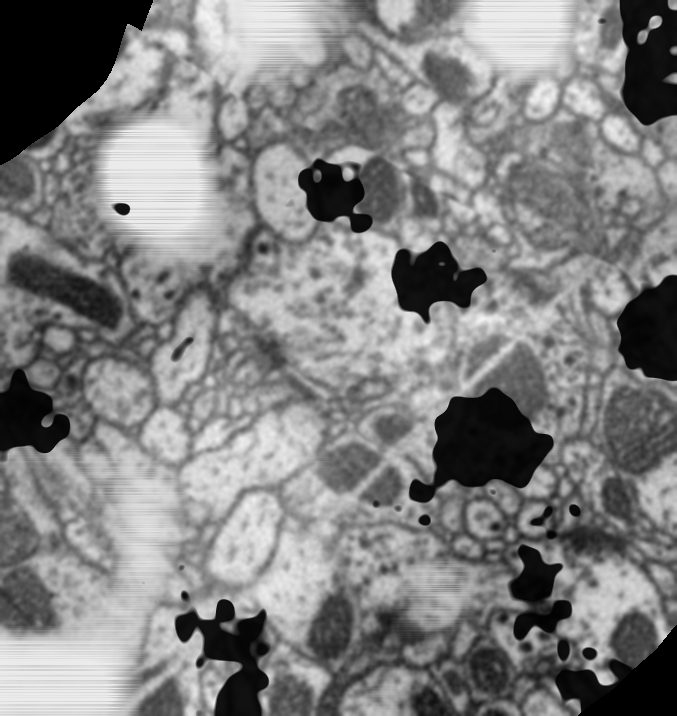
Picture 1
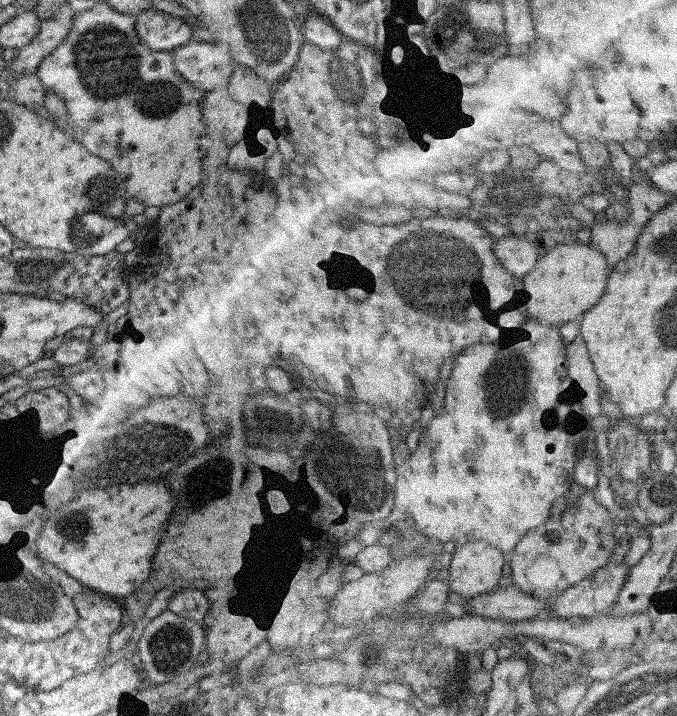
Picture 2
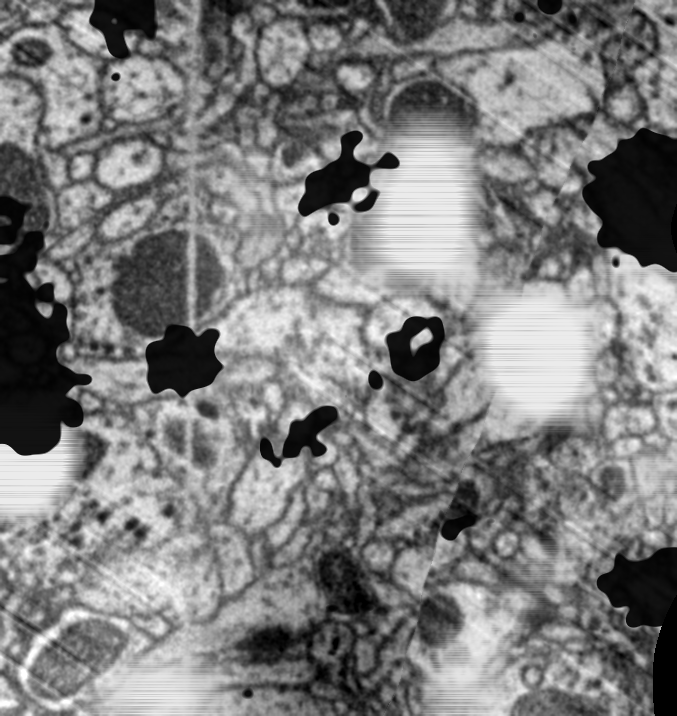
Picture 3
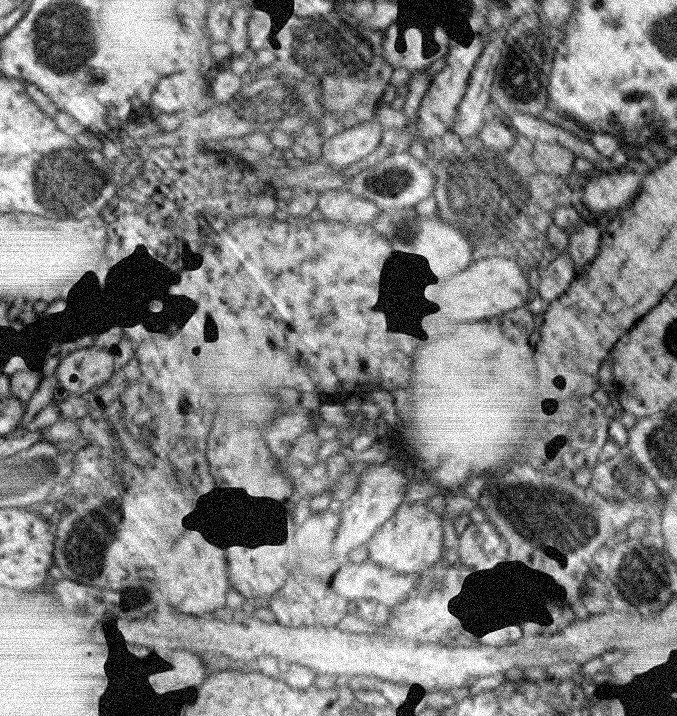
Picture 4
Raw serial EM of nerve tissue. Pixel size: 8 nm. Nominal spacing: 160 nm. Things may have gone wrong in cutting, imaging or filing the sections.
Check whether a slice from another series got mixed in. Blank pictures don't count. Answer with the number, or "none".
none

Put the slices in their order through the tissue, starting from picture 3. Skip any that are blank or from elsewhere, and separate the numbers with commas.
3, 1, 4, 2

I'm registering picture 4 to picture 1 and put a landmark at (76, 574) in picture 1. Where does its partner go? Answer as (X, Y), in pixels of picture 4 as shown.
(285, 699)

